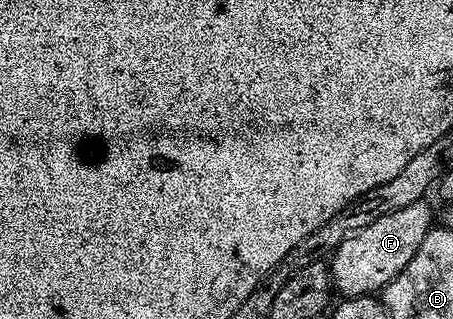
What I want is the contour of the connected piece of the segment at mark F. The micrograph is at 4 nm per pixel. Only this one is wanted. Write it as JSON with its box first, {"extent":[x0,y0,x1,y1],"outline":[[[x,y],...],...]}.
{"extent":[329,202,435,296],"outline":[[[429,202],[413,203],[396,213],[384,213],[380,221],[372,221],[357,235],[349,235],[329,256],[330,278],[335,292],[339,296],[374,295],[387,287],[412,261],[416,249],[426,240],[427,233],[435,226],[434,211]]]}

